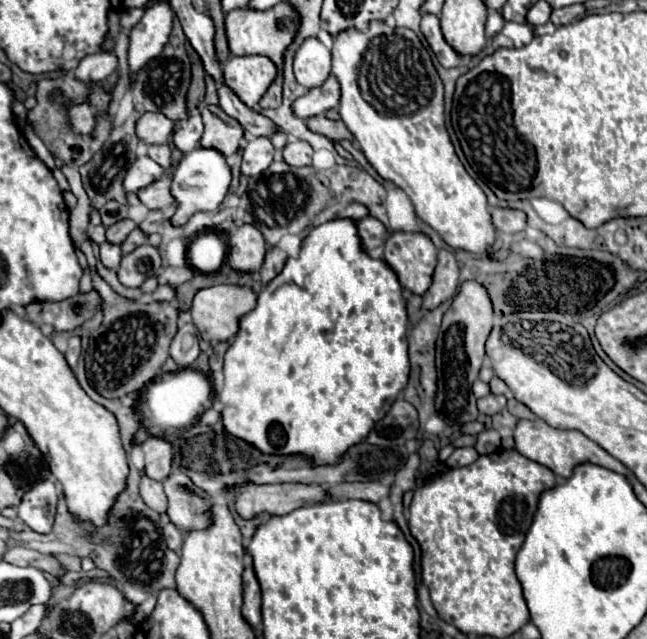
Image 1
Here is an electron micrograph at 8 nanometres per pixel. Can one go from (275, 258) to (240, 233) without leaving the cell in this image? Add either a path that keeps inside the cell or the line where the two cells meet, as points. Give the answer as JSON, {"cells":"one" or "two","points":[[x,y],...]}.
{"cells":"two","points":[[257,276],[257,274],[260,272],[261,266],[263,265],[267,246]]}

